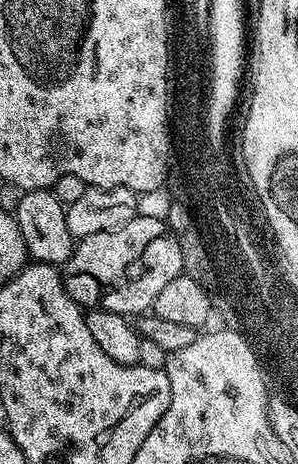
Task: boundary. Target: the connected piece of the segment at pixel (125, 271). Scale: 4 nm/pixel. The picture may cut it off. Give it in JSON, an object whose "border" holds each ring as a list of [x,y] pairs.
{"border":[[[139,216],[124,227],[81,238],[61,270],[68,295],[83,310],[103,309],[123,315],[153,310],[156,295],[183,273],[180,243],[167,222]]]}

